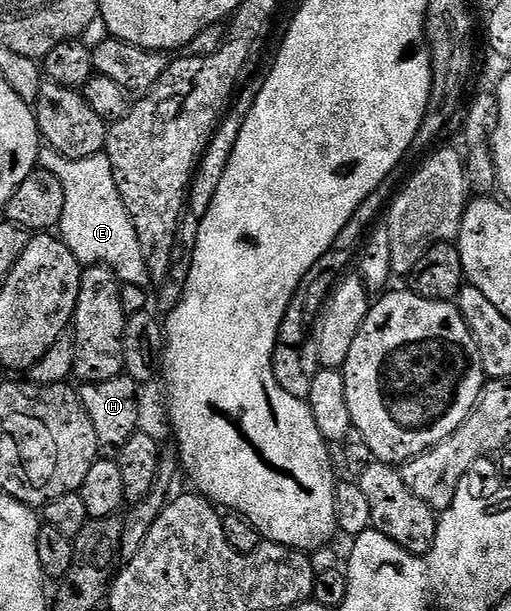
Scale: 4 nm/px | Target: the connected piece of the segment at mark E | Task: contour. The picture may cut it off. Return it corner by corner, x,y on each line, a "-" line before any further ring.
46,147
39,152
38,165
56,175
56,179
60,179
60,187
64,187
60,239
66,244
68,251
76,255
78,262
84,267
107,265
126,287
151,284
152,278
140,251
136,227
132,227
124,199
120,199
120,191
112,175
112,163
106,158
105,152
88,159
70,161
54,149

